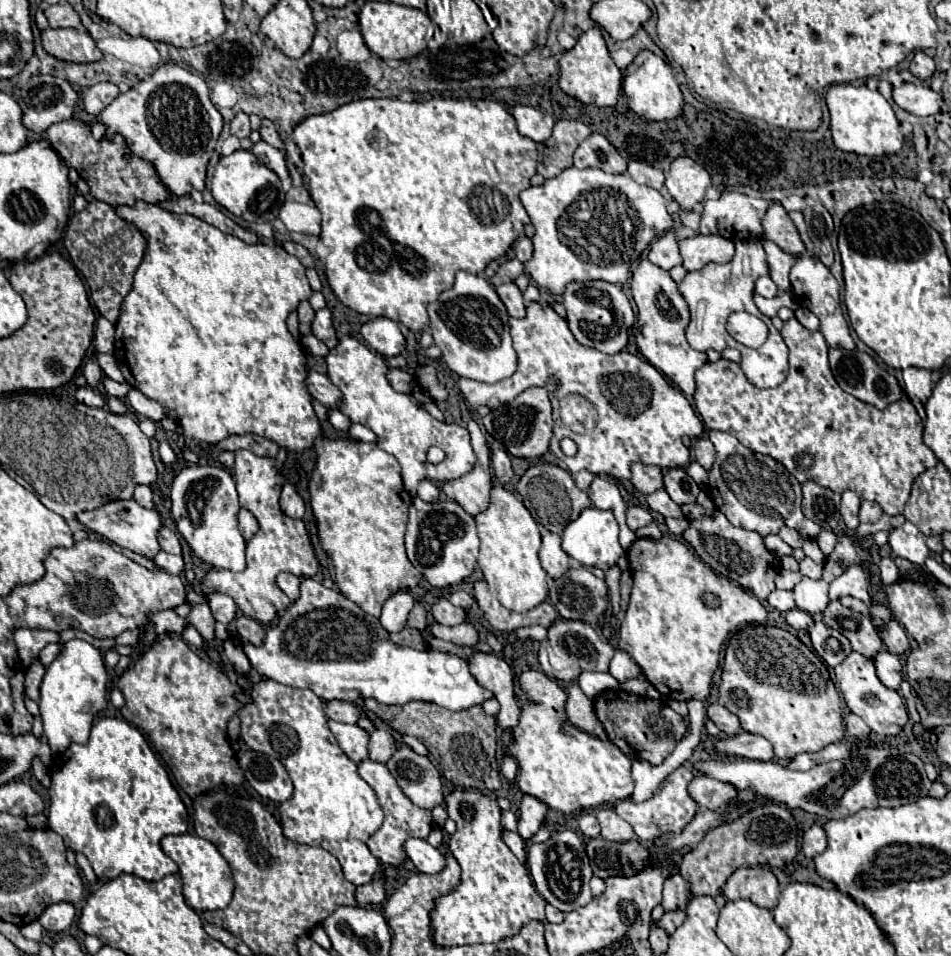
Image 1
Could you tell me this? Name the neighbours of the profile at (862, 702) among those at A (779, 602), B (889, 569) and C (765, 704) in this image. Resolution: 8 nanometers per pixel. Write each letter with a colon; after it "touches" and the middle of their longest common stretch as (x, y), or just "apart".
A: apart
B: apart
C: touches (837, 689)

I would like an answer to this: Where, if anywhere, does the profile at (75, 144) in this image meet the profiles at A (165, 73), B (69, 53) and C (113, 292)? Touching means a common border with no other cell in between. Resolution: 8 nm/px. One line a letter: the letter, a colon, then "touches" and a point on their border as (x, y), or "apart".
A: touches (141, 158)
B: apart
C: touches (104, 201)

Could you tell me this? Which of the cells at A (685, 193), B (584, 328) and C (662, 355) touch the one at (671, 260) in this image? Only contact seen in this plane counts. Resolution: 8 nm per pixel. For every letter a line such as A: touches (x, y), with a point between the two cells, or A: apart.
A: apart
B: apart
C: touches (654, 264)

